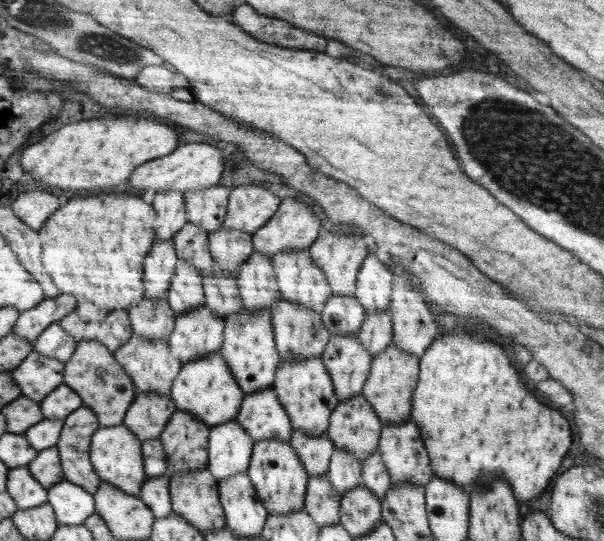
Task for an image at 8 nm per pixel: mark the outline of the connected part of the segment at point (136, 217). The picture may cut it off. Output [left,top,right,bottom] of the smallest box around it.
[39,195,157,321]

